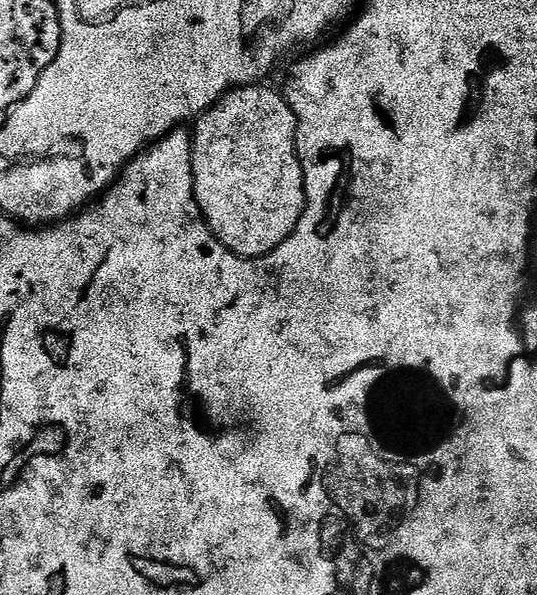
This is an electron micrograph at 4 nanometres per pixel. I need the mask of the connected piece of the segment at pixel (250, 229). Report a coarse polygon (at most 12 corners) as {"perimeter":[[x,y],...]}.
{"perimeter":[[234,87],[192,131],[193,195],[261,258],[305,211],[297,117]]}

